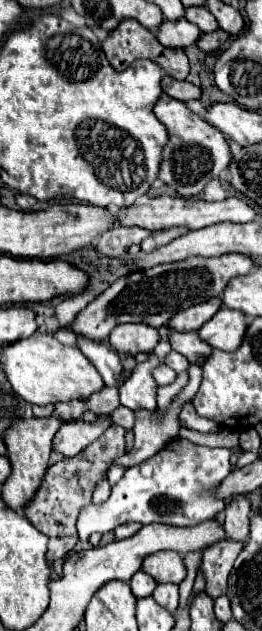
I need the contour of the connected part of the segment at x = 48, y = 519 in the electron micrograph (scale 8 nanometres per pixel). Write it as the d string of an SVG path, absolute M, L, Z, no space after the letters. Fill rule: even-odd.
M111 426L99 440L89 444L89 448L85 448L79 456L63 458L63 460L55 462L53 466L49 466L41 488L37 490L35 498L25 508L27 520L41 534L45 534L49 538L49 550L47 550L49 562L67 556L75 548L75 544L79 540L77 528L75 528L79 512L87 504L91 504L95 484L99 484L99 480L103 480L103 476L105 476L107 468L113 464L113 460L123 454L125 454L125 430L121 426Z

